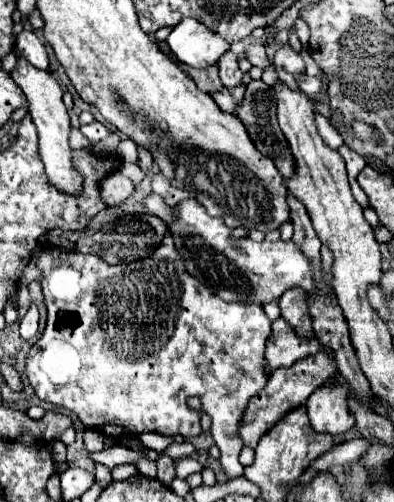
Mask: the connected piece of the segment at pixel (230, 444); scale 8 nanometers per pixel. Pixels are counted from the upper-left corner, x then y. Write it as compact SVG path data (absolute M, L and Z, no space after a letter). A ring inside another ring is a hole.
M167 236L157 254L151 254L145 260L139 262L131 262L131 264L119 264L119 266L111 266L105 260L99 260L99 256L95 254L81 254L81 252L63 252L59 248L47 246L45 252L39 256L37 260L37 268L41 272L41 288L43 288L43 296L45 296L45 306L49 312L47 318L47 328L43 332L43 336L33 344L29 356L27 356L27 378L35 390L35 394L39 396L39 400L45 400L49 404L67 408L77 412L77 416L81 418L81 422L85 426L97 426L97 430L101 430L105 436L109 438L121 438L121 436L139 436L143 432L153 432L159 430L165 436L175 436L175 434L183 434L183 436L197 436L201 432L201 424L199 424L199 414L207 412L213 420L211 424L211 434L215 444L219 446L220 462L223 466L223 472L227 474L229 480L243 476L243 464L239 462L239 452L243 448L241 438L237 436L237 426L241 422L241 416L245 412L247 402L251 400L251 396L255 396L263 384L267 382L267 374L263 368L263 356L265 356L265 342L269 338L271 332L271 322L265 316L263 308L257 304L237 304L237 302L223 302L219 296L211 294L207 286L199 284L193 276L189 276L183 268L183 260L179 258L173 240ZM191 396L199 396L201 398L201 410L193 410L187 404L187 398Z

